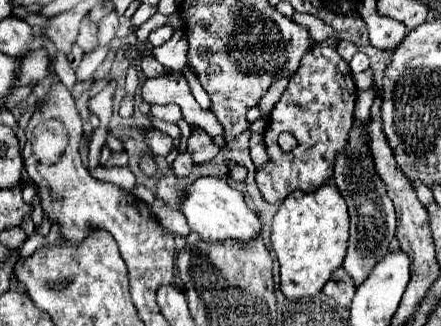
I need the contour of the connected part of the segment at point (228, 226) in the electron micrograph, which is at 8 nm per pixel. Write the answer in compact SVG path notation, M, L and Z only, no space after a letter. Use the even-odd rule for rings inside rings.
M199 176L197 180L193 180L191 186L183 190L179 208L185 214L189 228L197 232L201 240L225 240L225 238L249 240L261 230L261 222L257 214L245 204L243 194L217 176Z

